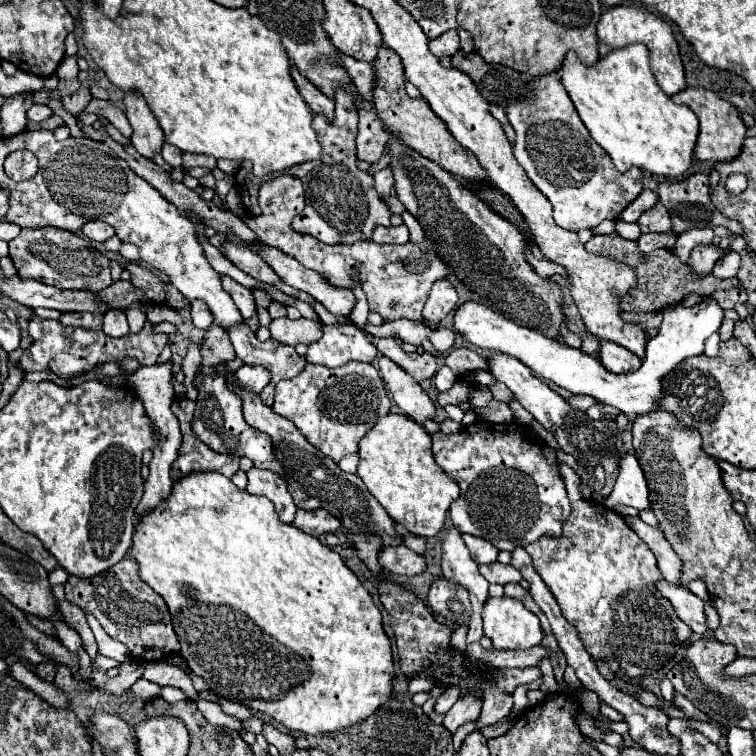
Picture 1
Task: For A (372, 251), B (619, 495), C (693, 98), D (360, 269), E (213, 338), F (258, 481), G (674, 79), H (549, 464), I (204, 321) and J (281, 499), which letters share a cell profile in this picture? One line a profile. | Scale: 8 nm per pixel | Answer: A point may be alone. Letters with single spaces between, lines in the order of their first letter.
A D
B
C
E
F J
G
H
I

